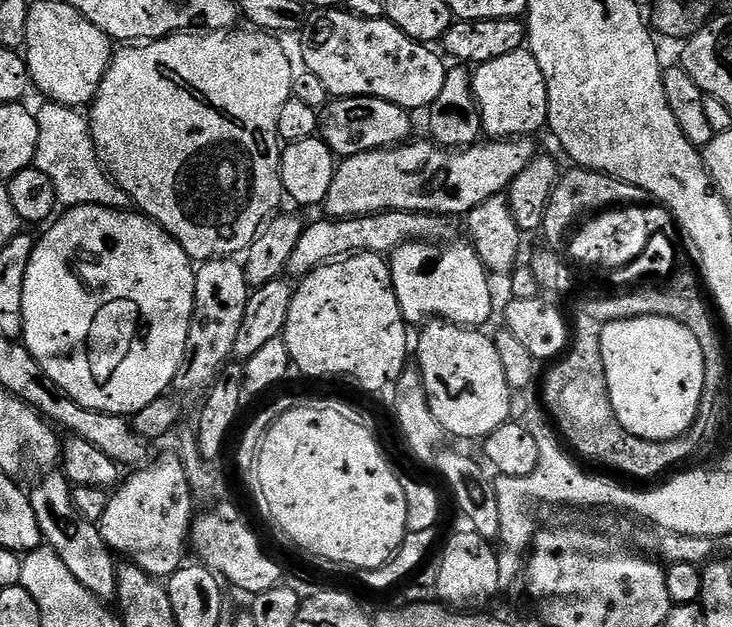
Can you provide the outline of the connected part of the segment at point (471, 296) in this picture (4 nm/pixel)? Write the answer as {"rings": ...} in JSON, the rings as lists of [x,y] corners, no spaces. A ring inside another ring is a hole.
{"rings":[[[413,240],[390,253],[392,281],[404,323],[420,326],[435,318],[479,329],[492,316],[490,273],[471,243],[425,242]]]}

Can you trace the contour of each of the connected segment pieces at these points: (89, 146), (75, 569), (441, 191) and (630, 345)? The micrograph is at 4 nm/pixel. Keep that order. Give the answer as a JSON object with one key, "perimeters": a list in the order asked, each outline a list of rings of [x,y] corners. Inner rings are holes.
{"perimeters":[[[[44,102],[40,109],[35,109],[34,115],[38,122],[38,150],[34,166],[42,170],[46,178],[50,178],[56,203],[61,209],[102,206],[124,210],[129,207],[128,196],[105,172],[98,158],[92,137],[92,125],[83,111],[67,108],[65,104]]],[[[63,474],[45,476],[48,477],[30,492],[34,518],[40,527],[43,543],[55,550],[58,558],[66,562],[70,574],[74,574],[74,578],[78,578],[78,582],[82,582],[82,586],[86,586],[90,594],[105,602],[115,601],[117,557],[102,538],[99,527],[82,518],[82,514],[74,506],[73,485],[69,484],[68,479]]],[[[532,138],[493,139],[456,151],[425,140],[376,148],[373,152],[341,159],[334,182],[330,182],[330,194],[323,202],[323,211],[338,220],[390,210],[463,217],[474,206],[486,202],[486,198],[507,193],[518,174],[538,155],[537,141]]],[[[665,316],[609,320],[600,332],[600,363],[606,370],[610,402],[617,420],[630,435],[652,443],[686,435],[699,414],[704,393],[704,355],[698,338],[682,322]]]]}

